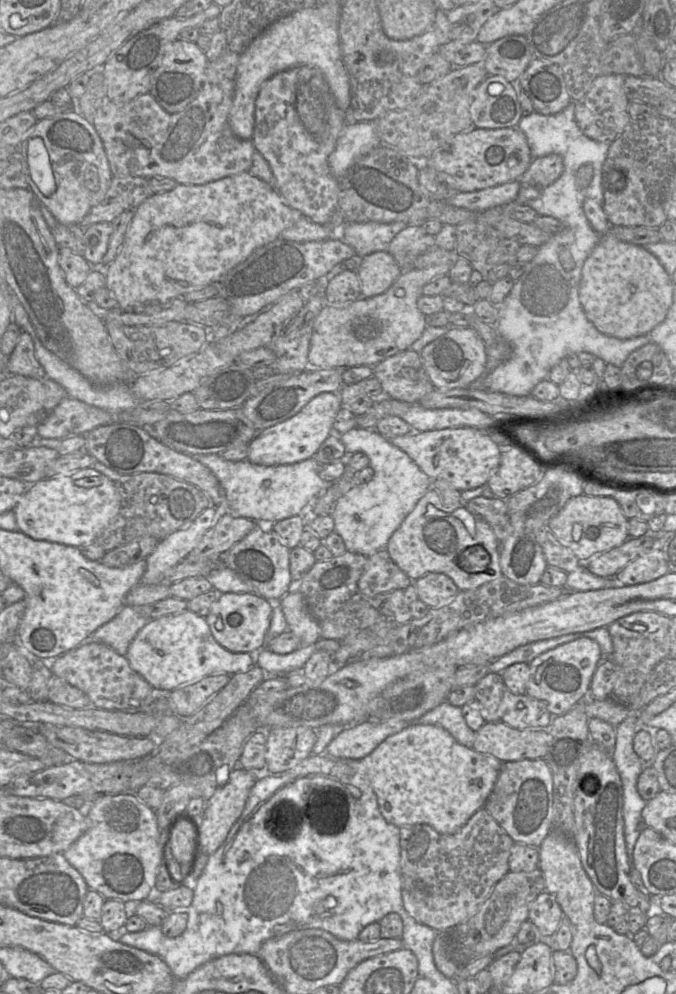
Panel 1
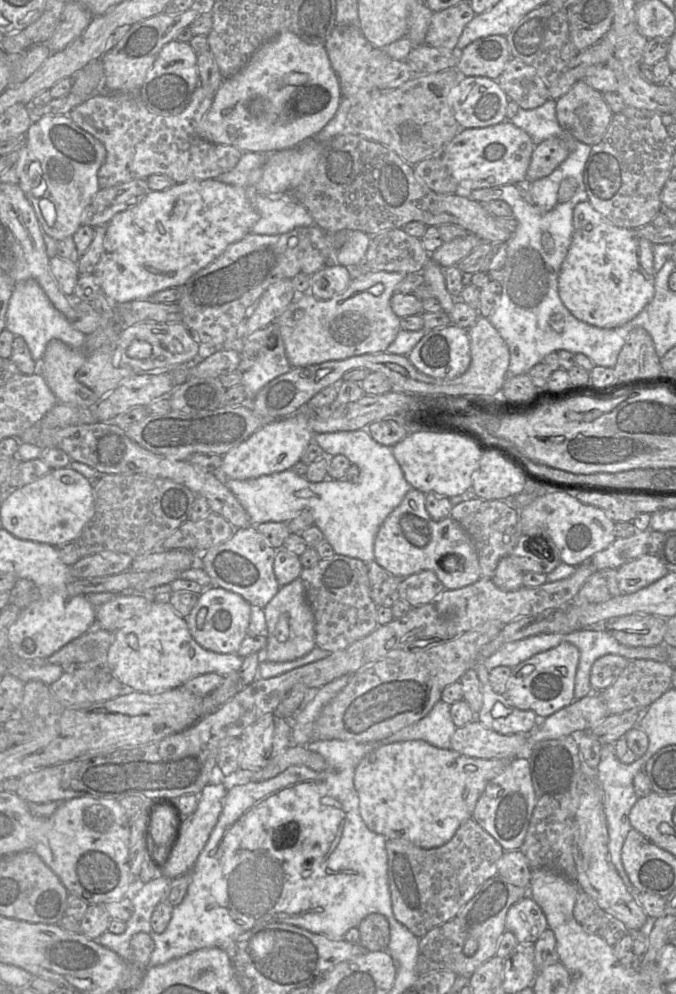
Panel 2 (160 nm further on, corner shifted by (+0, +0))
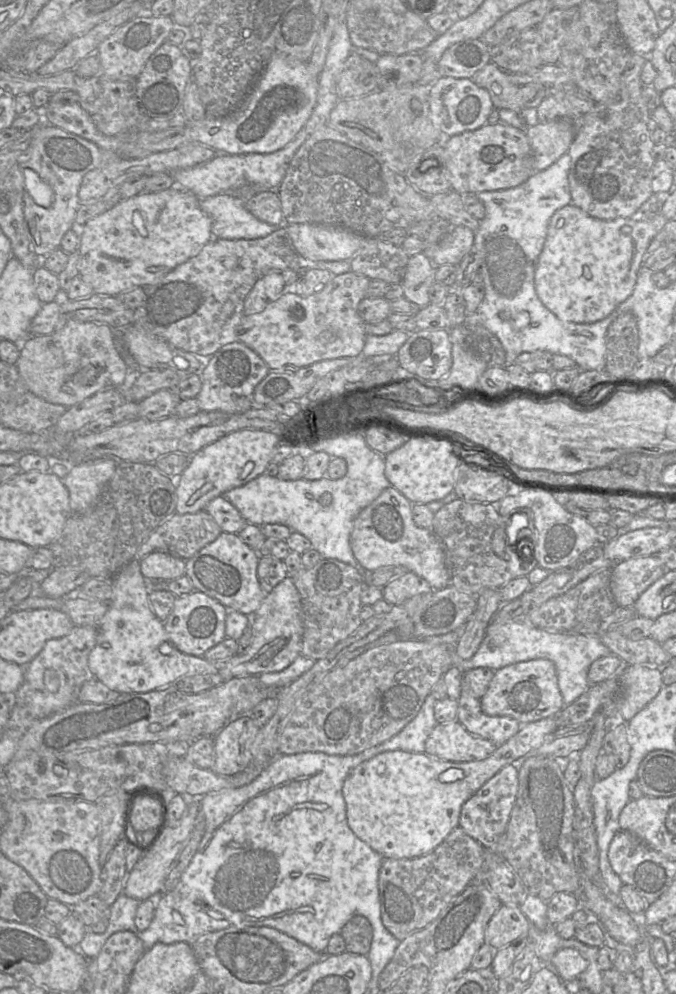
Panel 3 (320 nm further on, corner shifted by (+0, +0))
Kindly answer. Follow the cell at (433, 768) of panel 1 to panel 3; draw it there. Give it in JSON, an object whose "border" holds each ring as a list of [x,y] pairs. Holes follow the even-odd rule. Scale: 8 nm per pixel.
{"border":[[[554,716],[523,724],[509,740],[499,745],[487,758],[469,762],[452,762],[433,755],[402,750],[386,751],[362,762],[347,776],[342,787],[346,804],[347,822],[353,833],[367,843],[383,858],[416,858],[433,851],[459,826],[462,805],[480,789],[485,782],[504,766],[519,764],[538,749],[545,738],[558,729]]]}

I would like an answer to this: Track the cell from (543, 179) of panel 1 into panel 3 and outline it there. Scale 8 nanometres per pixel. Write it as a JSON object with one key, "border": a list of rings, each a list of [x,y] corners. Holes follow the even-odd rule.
{"border":[[[555,119],[530,126],[525,133],[532,149],[534,171],[542,171],[567,153],[575,127],[568,119]]]}

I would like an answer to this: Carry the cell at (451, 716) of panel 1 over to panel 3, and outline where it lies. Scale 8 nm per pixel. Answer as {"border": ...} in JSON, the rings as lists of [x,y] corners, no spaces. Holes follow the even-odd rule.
{"border":[[[431,695],[427,696],[418,714],[412,721],[391,739],[379,744],[380,752],[370,753],[364,758],[371,759],[380,753],[395,750],[413,753],[424,752],[425,742],[438,724],[434,716],[436,701]]]}

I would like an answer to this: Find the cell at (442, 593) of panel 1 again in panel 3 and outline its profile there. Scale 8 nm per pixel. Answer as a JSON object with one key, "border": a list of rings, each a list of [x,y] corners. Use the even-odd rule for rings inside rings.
{"border":[[[408,571],[388,582],[382,590],[383,600],[399,605],[415,595],[430,593],[433,588],[424,578]]]}

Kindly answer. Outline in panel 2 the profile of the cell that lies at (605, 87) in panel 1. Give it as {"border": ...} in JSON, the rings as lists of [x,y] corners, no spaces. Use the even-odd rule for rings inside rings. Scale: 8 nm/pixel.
{"border":[[[580,80],[555,101],[557,121],[565,131],[590,146],[601,141],[613,117],[601,92]]]}

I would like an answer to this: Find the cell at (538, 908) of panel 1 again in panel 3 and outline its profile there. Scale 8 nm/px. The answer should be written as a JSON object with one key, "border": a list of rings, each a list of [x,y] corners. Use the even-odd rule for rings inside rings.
{"border":[[[502,905],[489,920],[485,930],[485,944],[502,948],[519,937],[526,937],[531,923],[519,906]]]}

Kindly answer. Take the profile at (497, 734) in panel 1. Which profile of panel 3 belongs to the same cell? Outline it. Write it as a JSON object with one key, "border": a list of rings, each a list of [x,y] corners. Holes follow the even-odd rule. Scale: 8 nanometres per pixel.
{"border":[[[458,721],[437,724],[425,742],[425,753],[452,762],[483,760],[499,745],[470,733]]]}

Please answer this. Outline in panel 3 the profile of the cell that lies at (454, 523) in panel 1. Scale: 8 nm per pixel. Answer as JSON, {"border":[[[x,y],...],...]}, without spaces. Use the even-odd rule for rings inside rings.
{"border":[[[385,488],[353,521],[350,545],[356,560],[368,571],[386,566],[404,566],[424,578],[433,589],[451,585],[444,562],[444,550],[439,539],[430,529],[415,525],[412,503],[396,488]]]}

